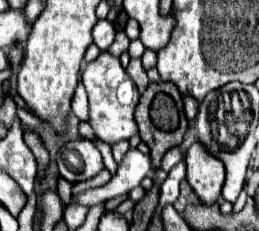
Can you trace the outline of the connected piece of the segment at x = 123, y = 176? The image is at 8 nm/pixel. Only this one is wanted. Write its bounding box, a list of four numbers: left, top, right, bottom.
[71,150,151,206]

